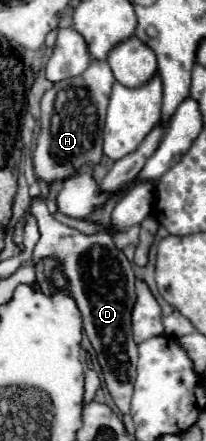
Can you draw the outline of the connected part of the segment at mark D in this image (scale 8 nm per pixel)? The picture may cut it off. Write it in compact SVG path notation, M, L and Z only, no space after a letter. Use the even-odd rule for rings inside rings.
M32 201L30 213L38 221L40 241L34 247L34 261L44 257L58 257L64 263L70 279L72 295L84 319L84 331L98 355L106 387L122 413L130 411L132 385L136 379L138 345L132 339L132 307L136 303L136 275L126 255L116 249L108 229L96 235L84 235L60 221L56 221L42 201Z

